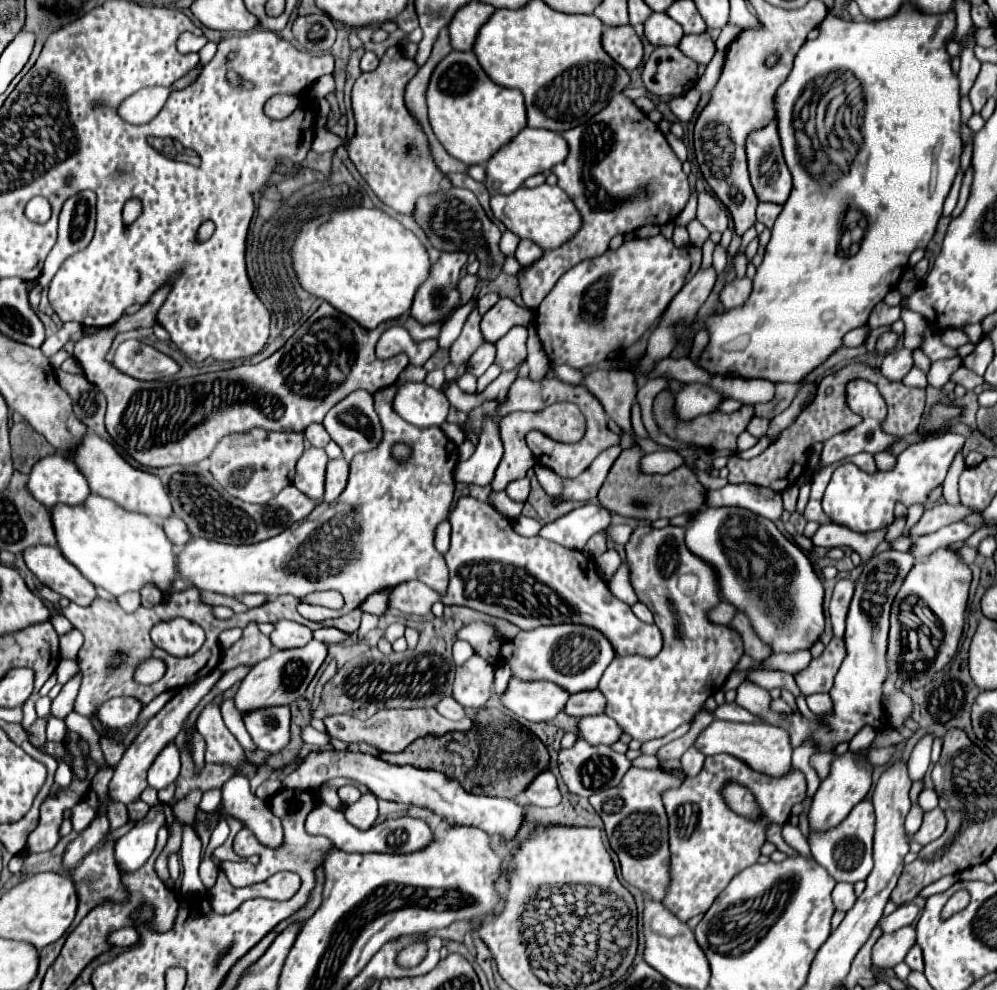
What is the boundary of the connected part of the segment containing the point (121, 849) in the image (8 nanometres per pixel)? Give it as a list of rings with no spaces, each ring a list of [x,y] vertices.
[[[153,807],[141,821],[137,821],[131,831],[127,835],[123,835],[121,839],[117,839],[115,843],[115,865],[121,873],[133,873],[137,871],[143,863],[147,861],[155,847],[155,838],[157,831],[161,827],[171,827],[173,825],[173,813],[169,807]]]

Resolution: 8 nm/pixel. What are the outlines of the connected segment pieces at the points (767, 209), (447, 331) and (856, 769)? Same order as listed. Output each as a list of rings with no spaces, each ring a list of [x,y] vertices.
[[[759,203],[757,207],[757,221],[761,221],[765,227],[773,227],[775,219],[779,217],[781,213],[781,205],[775,205],[775,203]]]
[[[471,303],[459,307],[459,309],[445,321],[445,325],[441,327],[441,335],[439,335],[439,347],[441,347],[441,349],[449,349],[451,343],[459,337],[461,327],[463,327],[463,323],[465,323],[465,319],[467,319],[469,313],[471,313]]]
[[[879,731],[877,737],[873,739],[873,743],[865,751],[845,751],[843,755],[833,753],[831,771],[829,771],[827,779],[821,781],[817,793],[813,795],[813,803],[811,803],[811,809],[809,809],[809,827],[811,829],[825,831],[829,827],[835,827],[837,823],[841,823],[849,815],[849,811],[861,799],[865,799],[865,795],[869,793],[871,783],[873,783],[873,767],[871,767],[871,761],[869,761],[869,751],[875,749],[875,747],[891,747],[891,745],[903,741],[899,733],[897,733],[897,737],[891,737],[887,733],[891,733],[891,731]]]

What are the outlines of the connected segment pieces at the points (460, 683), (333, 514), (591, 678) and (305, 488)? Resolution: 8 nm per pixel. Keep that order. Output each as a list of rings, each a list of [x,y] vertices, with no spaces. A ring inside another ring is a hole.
[[[473,655],[473,659],[457,669],[453,699],[463,707],[485,707],[493,691],[493,671],[495,667],[491,663],[487,663],[479,655]]]
[[[391,385],[373,395],[375,411],[383,425],[383,441],[377,449],[355,455],[355,459],[351,461],[347,489],[335,503],[331,503],[331,509],[325,509],[325,503],[321,503],[301,523],[295,523],[283,533],[253,545],[223,545],[209,539],[193,539],[179,553],[181,577],[191,581],[201,591],[213,591],[227,597],[239,597],[245,593],[263,593],[267,597],[277,597],[289,593],[297,599],[303,599],[313,591],[335,589],[345,597],[343,615],[359,607],[371,593],[391,589],[413,579],[429,585],[439,593],[447,591],[449,571],[445,559],[433,545],[433,533],[435,527],[443,519],[447,519],[449,507],[453,503],[453,467],[457,463],[457,445],[451,443],[439,427],[419,429],[403,421],[393,409],[395,389],[397,385]],[[397,443],[411,445],[411,453],[405,461],[397,461],[391,453],[393,445]]]
[[[549,625],[531,631],[519,631],[517,637],[503,643],[499,657],[511,667],[511,675],[523,681],[551,681],[569,693],[595,689],[605,667],[615,659],[611,643],[595,629],[583,625]]]
[[[307,449],[299,463],[297,463],[297,475],[293,479],[293,485],[305,493],[309,499],[321,503],[323,493],[325,493],[325,465],[327,465],[327,455],[323,449]]]

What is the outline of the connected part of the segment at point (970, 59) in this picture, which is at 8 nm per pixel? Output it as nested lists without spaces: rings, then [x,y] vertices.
[[[971,31],[967,37],[967,43],[965,43],[965,49],[961,53],[961,67],[957,73],[961,97],[969,95],[969,91],[971,91],[971,87],[979,75],[979,69],[981,69],[981,61],[973,55],[973,47],[975,47],[975,39],[973,39],[973,31]]]

